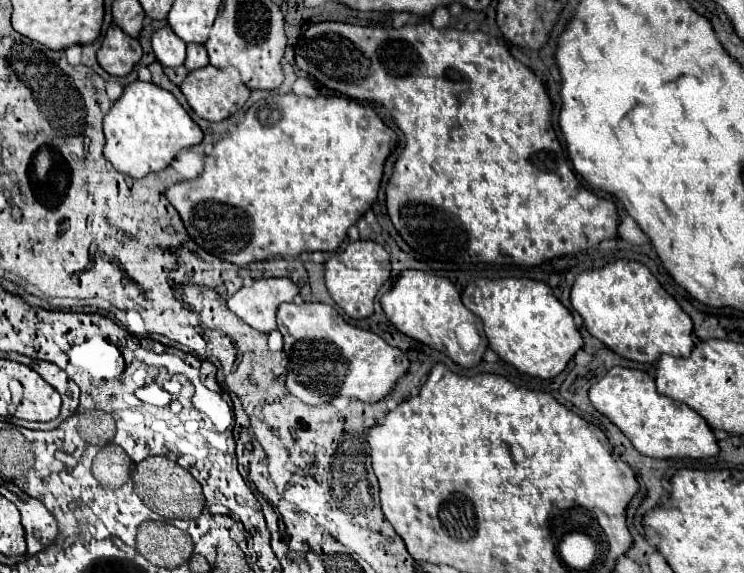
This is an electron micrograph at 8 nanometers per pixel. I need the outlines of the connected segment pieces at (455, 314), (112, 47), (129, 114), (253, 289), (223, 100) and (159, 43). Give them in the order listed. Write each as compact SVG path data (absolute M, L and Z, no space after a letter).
M404 270L394 280L392 288L384 292L380 298L382 310L390 324L402 334L430 346L446 354L452 362L462 368L476 366L488 348L488 342L483 331L483 324L460 300L458 288L432 272L418 272L418 270Z
M110 26L102 48L98 52L100 66L110 72L110 76L128 76L132 68L142 58L142 46L138 40L132 40L128 34L124 34L118 26Z
M132 82L122 98L104 116L104 156L112 166L130 178L146 176L146 132L148 132L148 174L166 168L182 148L198 146L204 138L200 126L190 118L182 104L154 82Z
M260 278L252 286L240 288L230 300L228 308L250 324L254 330L276 330L276 310L284 302L292 302L298 286L290 278Z
M206 66L206 68L200 68L200 70L192 70L184 82L180 84L180 90L182 94L186 96L190 108L204 120L208 122L220 122L220 120L226 120L228 116L232 116L234 112L238 112L246 100L250 98L250 88L242 82L240 78L240 72L236 68L214 68L214 66Z
M164 26L154 32L152 48L162 66L176 68L182 66L186 60L186 42L180 40L170 26Z

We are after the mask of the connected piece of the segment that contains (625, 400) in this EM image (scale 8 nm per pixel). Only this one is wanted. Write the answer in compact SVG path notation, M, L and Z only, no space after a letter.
M612 368L598 384L590 388L592 406L604 414L634 448L650 458L712 458L720 452L716 436L706 420L676 400L668 400L656 392L650 374L632 368Z

